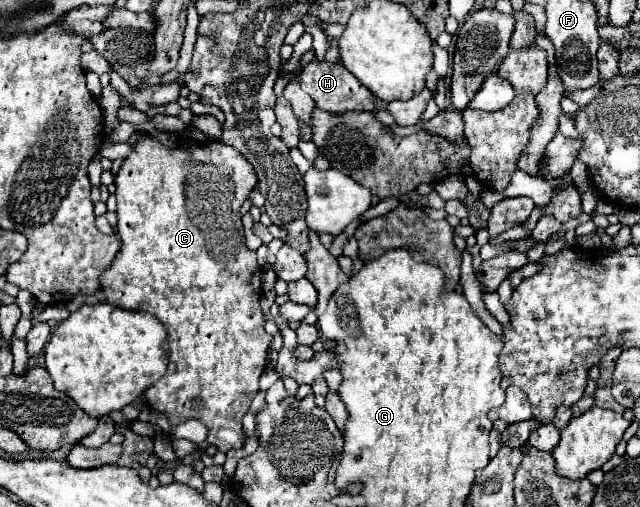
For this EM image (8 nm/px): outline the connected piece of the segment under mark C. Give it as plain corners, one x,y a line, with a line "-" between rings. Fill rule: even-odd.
143,135
115,175
117,234
121,237
121,249
101,275
101,289
109,305
147,311
161,319
169,331
171,369
157,385
145,391
147,403
165,413
173,425
199,419
209,427
207,441
223,453
243,447
245,435
241,417
249,411
259,391
259,377
267,365
271,343
271,335
263,329
265,319
259,307
261,267
255,251
245,245
239,211
255,185
257,175
249,161
237,149
221,141
211,141
201,149
171,149
161,145
155,137

